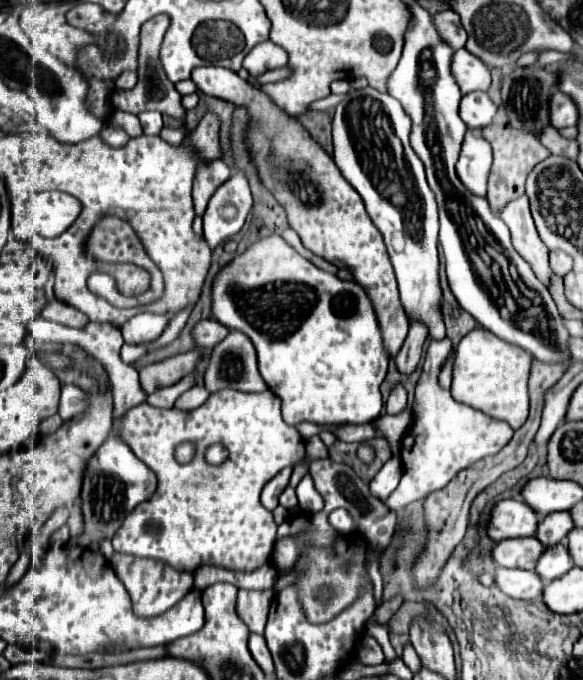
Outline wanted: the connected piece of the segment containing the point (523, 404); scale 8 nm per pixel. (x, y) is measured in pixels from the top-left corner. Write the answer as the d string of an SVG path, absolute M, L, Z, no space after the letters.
M474 328L456 348L456 360L452 370L452 396L462 404L474 406L492 418L508 422L518 430L528 418L528 376L532 368L532 356L508 342L496 338L484 328Z

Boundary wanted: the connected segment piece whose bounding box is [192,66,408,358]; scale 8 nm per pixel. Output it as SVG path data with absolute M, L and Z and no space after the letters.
M204 66L194 70L192 80L204 94L248 108L254 118L254 128L250 130L250 150L258 162L262 182L286 208L290 228L298 232L308 250L336 264L338 268L348 268L352 274L356 274L356 282L366 290L368 298L378 310L386 352L390 358L394 358L406 340L408 318L400 302L400 292L386 244L380 230L370 222L360 194L350 182L346 182L346 178L342 178L342 172L334 160L304 132L294 118L278 110L274 102L260 94L256 86L242 80L236 72Z

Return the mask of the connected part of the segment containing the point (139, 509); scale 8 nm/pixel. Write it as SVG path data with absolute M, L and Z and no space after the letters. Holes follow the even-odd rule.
M220 390L212 394L200 408L182 412L176 408L158 410L150 404L142 402L134 406L130 412L126 412L126 418L120 422L120 432L124 442L130 446L130 450L156 474L158 486L156 492L138 504L134 512L126 518L126 524L118 530L118 536L114 536L112 546L120 554L130 554L138 558L156 558L166 562L168 566L176 570L194 572L202 564L214 564L222 568L238 568L238 570L254 570L262 564L266 564L266 558L272 554L274 542L276 542L276 530L280 538L288 536L300 536L311 524L311 516L306 512L295 514L282 522L278 528L272 512L268 512L256 494L262 492L264 484L278 474L278 470L286 466L294 466L304 456L304 440L298 438L298 432L294 426L288 426L282 420L280 414L280 398L274 396L270 390L258 392L258 394L246 394L238 390ZM182 442L192 442L196 448L194 458L188 464L180 464L174 458L176 446ZM220 442L228 448L228 460L220 466L210 466L204 462L204 450L212 444ZM246 494L250 502L246 502Z

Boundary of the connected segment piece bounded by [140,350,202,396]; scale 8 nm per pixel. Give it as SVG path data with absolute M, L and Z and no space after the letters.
M190 350L184 354L176 354L166 360L154 362L150 366L144 366L140 370L140 384L142 384L144 394L150 396L152 392L162 390L162 388L172 386L178 380L182 380L186 374L190 374L194 370L194 366L200 360L200 354L202 352L198 352L198 350Z

